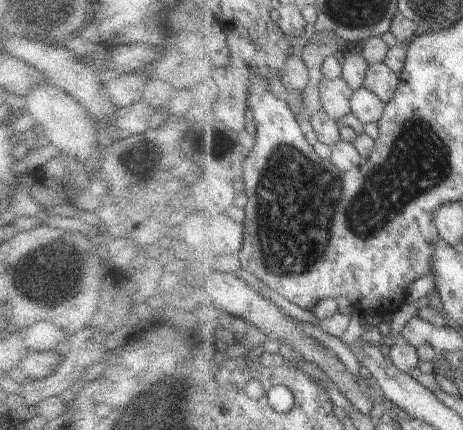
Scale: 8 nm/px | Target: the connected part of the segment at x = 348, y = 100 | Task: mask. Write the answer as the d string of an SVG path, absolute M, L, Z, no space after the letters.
M344 77L338 80L324 78L321 84L324 111L342 122L347 114L353 113L352 99L355 92Z

